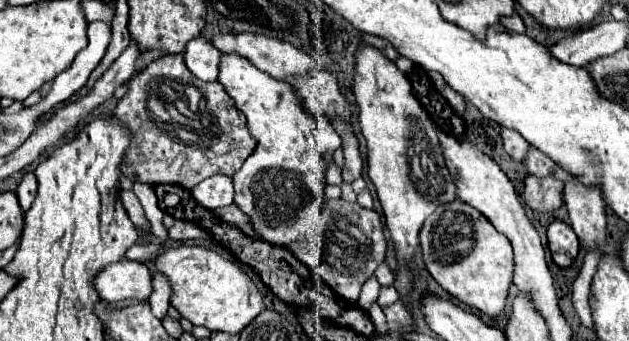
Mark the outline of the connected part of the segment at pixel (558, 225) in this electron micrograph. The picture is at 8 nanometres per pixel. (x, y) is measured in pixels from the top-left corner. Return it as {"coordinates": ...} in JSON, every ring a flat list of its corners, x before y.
{"coordinates":[[552,220,550,228,548,228,548,246,550,246,554,262,564,270,572,266,572,262,576,260,576,256,580,252,578,236,574,234,574,230,568,224,564,224,560,220]]}

